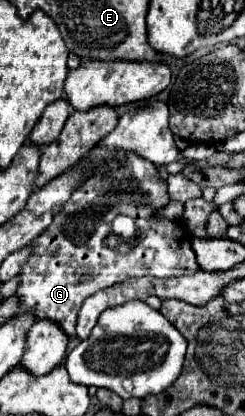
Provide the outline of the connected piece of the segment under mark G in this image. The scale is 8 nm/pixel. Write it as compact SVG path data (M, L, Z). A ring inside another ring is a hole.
M136 154L128 156L126 166L116 172L110 172L110 176L106 172L104 172L104 176L102 174L92 176L82 188L78 188L72 194L72 198L64 204L64 208L54 216L52 224L34 240L36 250L34 250L32 258L22 266L22 270L20 270L22 284L16 290L16 294L20 296L20 312L34 310L36 318L50 318L50 320L58 322L68 336L76 336L78 310L80 310L82 302L88 296L96 294L98 290L104 290L112 284L124 282L128 278L138 278L138 276L166 278L166 276L200 272L196 256L190 246L192 234L186 228L178 226L174 220L154 220L152 218L152 214L158 208L166 206L168 202L170 200L168 200L168 192L166 192L166 182L160 178L156 166ZM118 214L132 216L136 220L136 228L140 232L140 234L136 234L138 244L128 254L116 254L118 242L116 242L116 234L110 228L110 222Z

